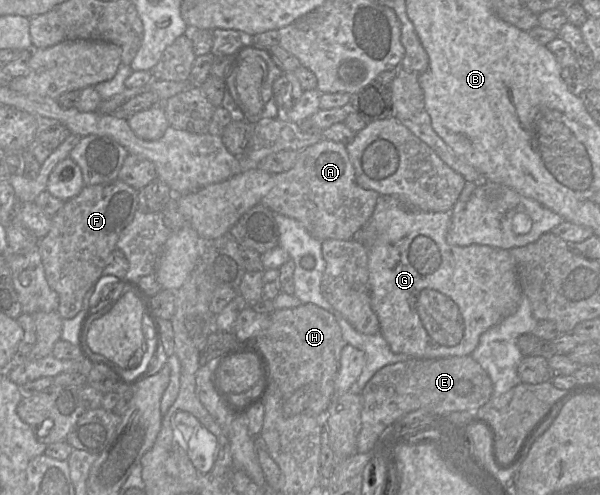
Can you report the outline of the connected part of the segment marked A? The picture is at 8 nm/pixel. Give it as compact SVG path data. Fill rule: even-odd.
M326 138L299 151L290 170L272 177L273 186L260 203L273 212L296 219L320 241L355 238L371 218L380 196L357 184L346 144Z

